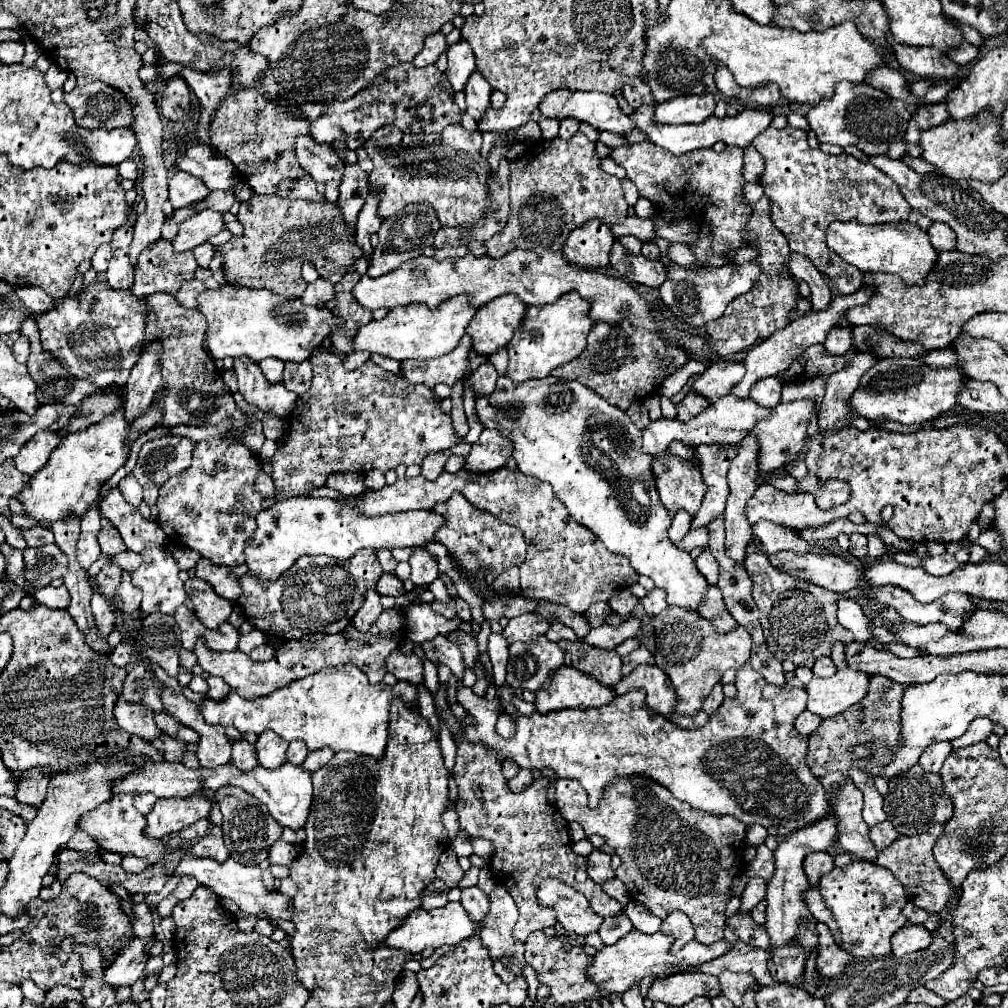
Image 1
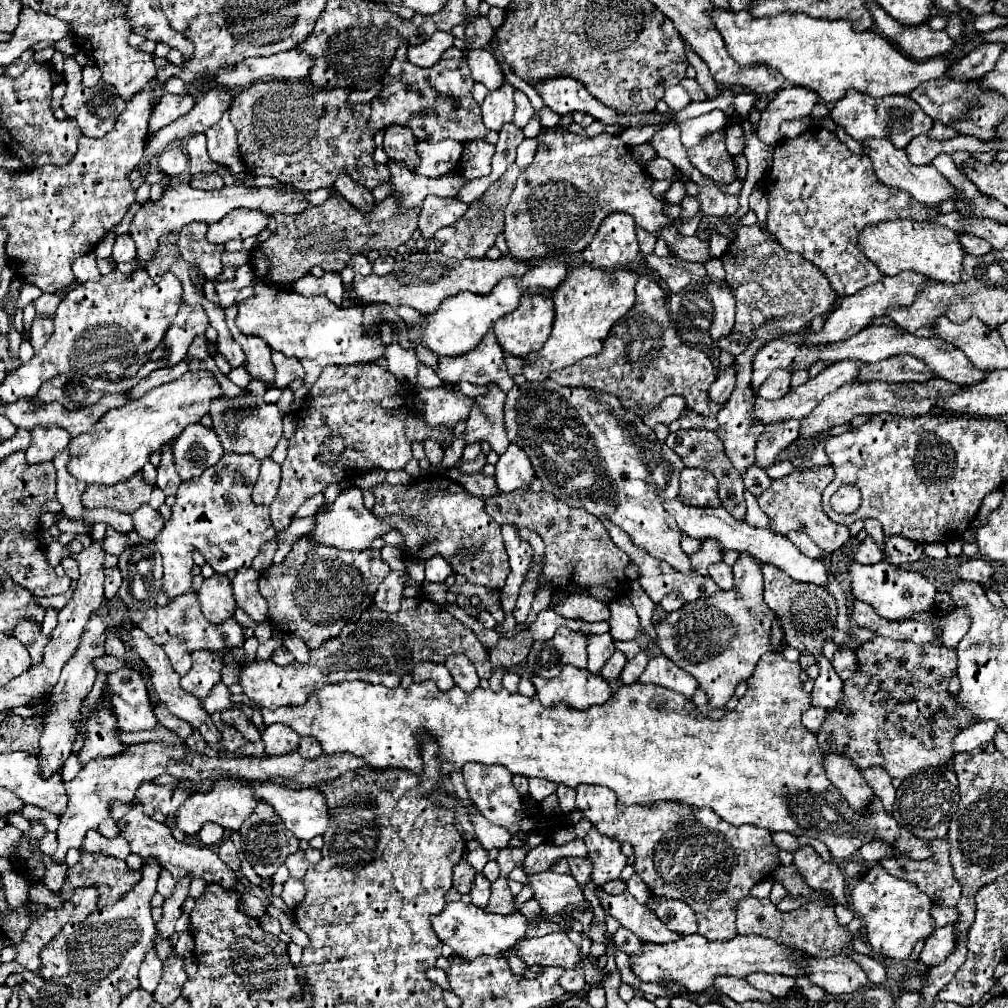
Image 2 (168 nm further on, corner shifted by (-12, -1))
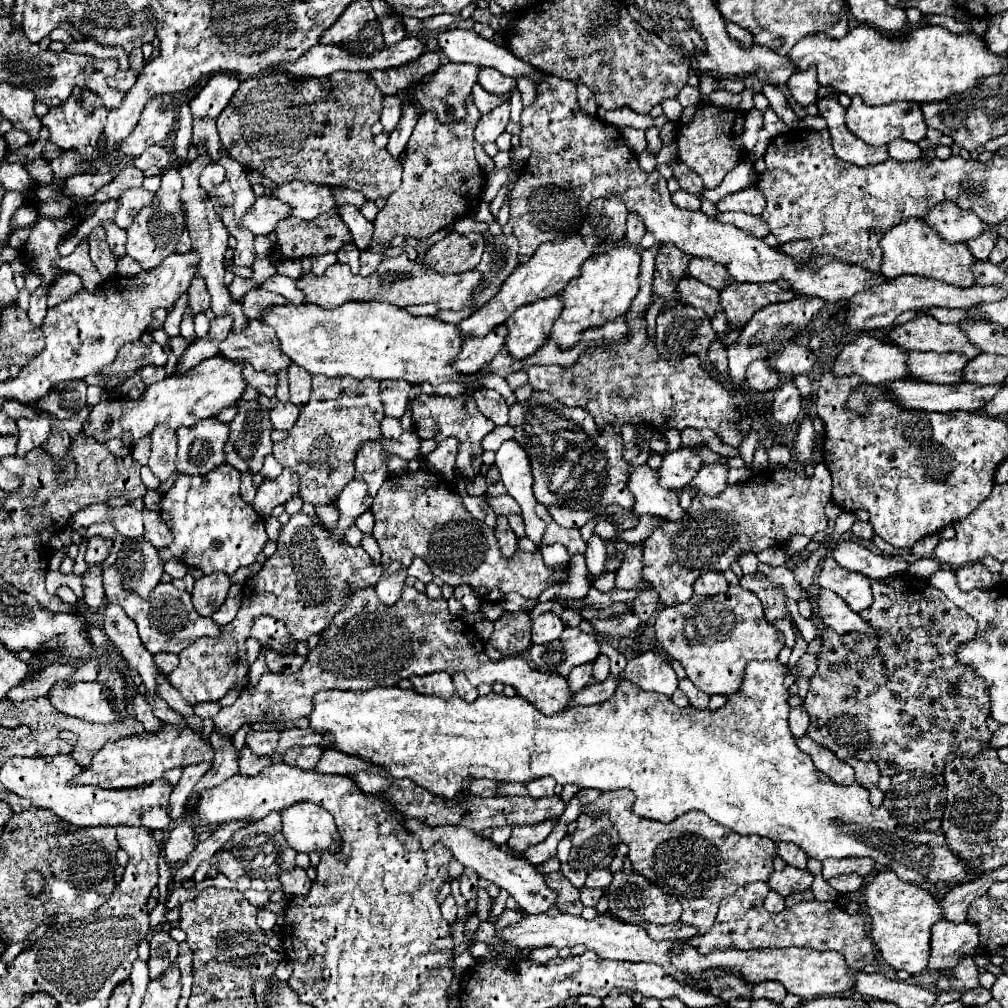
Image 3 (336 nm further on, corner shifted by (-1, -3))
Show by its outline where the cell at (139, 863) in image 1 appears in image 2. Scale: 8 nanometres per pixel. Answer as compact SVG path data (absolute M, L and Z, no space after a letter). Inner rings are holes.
M163 869L159 874L156 891L167 898L173 893L175 884L176 881L173 879L170 872Z

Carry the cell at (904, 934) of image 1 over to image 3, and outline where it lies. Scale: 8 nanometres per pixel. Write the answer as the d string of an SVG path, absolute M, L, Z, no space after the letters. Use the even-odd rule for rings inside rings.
M940 920L932 926L930 936L930 970L946 970L952 968L960 956L974 954L978 946L978 926L976 924L954 924L948 920Z

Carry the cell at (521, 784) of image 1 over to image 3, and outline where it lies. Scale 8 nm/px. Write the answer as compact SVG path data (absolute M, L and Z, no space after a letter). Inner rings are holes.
M542 777L526 784L526 790L528 790L528 796L532 798L546 798L550 794L554 794L556 781L552 777Z

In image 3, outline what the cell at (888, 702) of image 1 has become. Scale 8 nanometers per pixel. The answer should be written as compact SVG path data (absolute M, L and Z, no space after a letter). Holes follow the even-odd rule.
M902 574L886 578L886 580L874 580L872 582L872 592L874 592L874 602L866 612L860 612L862 618L870 620L874 624L874 628L884 630L888 636L884 638L870 638L866 634L858 634L858 632L850 632L850 634L838 634L832 628L826 628L822 632L824 638L824 652L818 654L818 676L810 678L810 692L804 698L804 706L810 714L810 726L808 726L808 736L818 742L820 746L828 748L830 752L834 752L840 760L848 760L852 756L868 762L876 762L882 776L896 776L900 772L908 772L908 770L916 770L922 768L926 772L932 774L940 774L944 770L946 764L950 764L950 760L954 760L956 756L976 756L982 750L982 740L986 740L986 736L990 736L988 726L986 726L986 716L990 714L990 708L986 708L986 692L982 692L982 684L978 684L978 680L974 680L970 668L962 668L962 664L958 664L954 660L954 648L966 640L974 638L976 632L976 624L974 620L970 620L970 616L966 616L966 612L962 612L960 608L956 608L954 604L950 604L950 600L946 600L946 596L942 596L942 592L938 592L936 588L930 588L930 584L926 584L926 580L914 578L910 574Z

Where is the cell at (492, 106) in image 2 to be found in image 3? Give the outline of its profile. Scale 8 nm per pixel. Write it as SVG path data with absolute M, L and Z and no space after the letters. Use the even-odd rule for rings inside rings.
M502 102L494 110L490 110L488 114L482 114L480 116L480 122L478 122L476 130L474 130L476 142L478 144L494 142L506 130L508 116L510 116L510 104L508 102Z

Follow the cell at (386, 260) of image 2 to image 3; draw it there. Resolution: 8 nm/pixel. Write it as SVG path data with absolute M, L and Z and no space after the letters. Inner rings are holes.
M362 250L362 254L360 254L360 274L362 274L362 276L374 274L376 268L378 268L378 264L380 264L378 258L380 258L380 256L374 256L374 252Z

